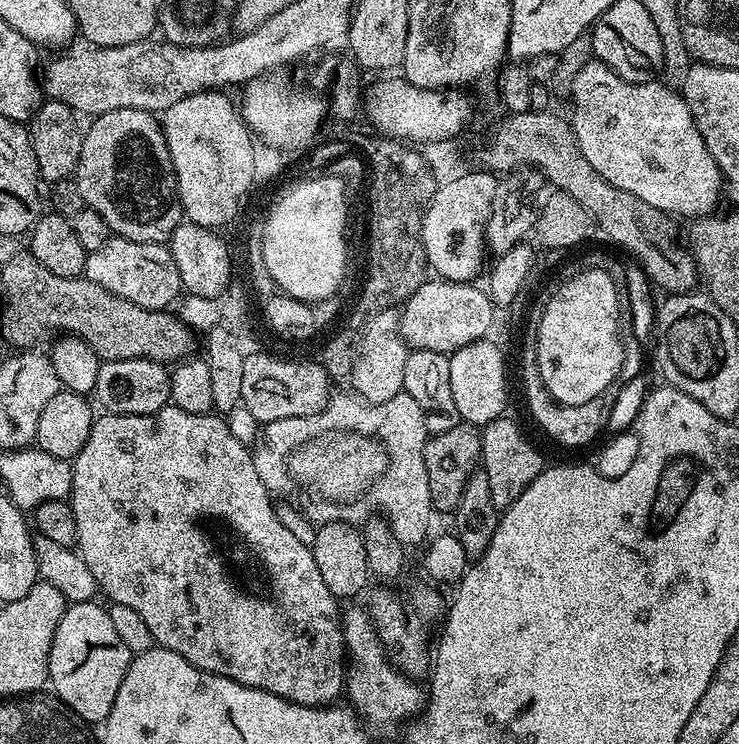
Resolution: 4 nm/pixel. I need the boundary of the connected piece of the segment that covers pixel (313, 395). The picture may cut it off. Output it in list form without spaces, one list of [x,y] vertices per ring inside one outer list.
[[[267,350],[254,352],[242,362],[242,398],[240,403],[243,411],[248,411],[261,425],[274,422],[278,418],[306,418],[321,412],[330,399],[328,392],[330,377],[320,362],[311,364],[308,360],[279,360],[271,356]]]

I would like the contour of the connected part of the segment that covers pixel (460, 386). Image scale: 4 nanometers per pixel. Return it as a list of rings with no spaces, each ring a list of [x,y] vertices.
[[[492,338],[475,340],[462,346],[457,352],[448,356],[448,361],[450,362],[450,391],[454,394],[454,406],[458,406],[458,414],[463,423],[483,426],[505,415],[506,409],[504,407],[508,404],[508,392],[510,393],[506,353],[504,354],[503,350],[492,341]]]

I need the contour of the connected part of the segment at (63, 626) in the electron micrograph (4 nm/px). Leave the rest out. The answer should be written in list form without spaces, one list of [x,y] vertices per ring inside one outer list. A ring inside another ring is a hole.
[[[69,603],[67,610],[62,614],[62,622],[58,622],[58,630],[54,630],[54,642],[48,655],[48,680],[50,688],[52,684],[51,691],[59,696],[63,704],[73,708],[92,726],[103,725],[104,719],[110,714],[114,698],[118,698],[118,686],[122,686],[122,678],[126,678],[126,670],[134,655],[114,628],[107,607],[96,603]]]

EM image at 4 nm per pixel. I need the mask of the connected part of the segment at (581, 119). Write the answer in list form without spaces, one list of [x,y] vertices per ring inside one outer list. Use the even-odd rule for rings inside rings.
[[[594,58],[578,70],[570,92],[570,123],[578,138],[578,146],[582,146],[586,162],[590,162],[590,166],[594,166],[606,182],[642,198],[642,202],[654,206],[659,212],[667,212],[676,218],[699,218],[717,211],[716,203],[720,196],[722,200],[720,167],[714,162],[710,150],[706,150],[706,142],[702,142],[702,134],[698,134],[694,114],[690,114],[690,106],[686,106],[683,95],[677,89],[663,82],[635,84]]]

